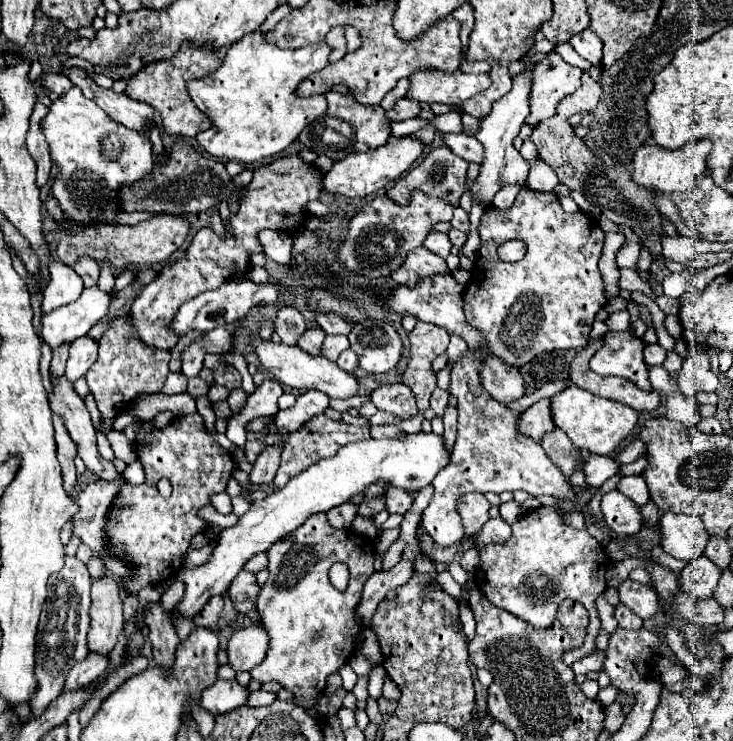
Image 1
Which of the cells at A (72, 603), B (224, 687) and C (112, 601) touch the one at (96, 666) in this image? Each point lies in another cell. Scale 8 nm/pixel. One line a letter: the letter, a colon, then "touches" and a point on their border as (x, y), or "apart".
A: touches (71, 668)
B: apart
C: touches (98, 654)

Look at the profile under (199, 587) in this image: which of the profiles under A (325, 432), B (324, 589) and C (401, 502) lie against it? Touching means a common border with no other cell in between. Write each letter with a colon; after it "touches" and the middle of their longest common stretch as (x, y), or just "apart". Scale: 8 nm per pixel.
A: touches (321, 459)
B: touches (295, 529)
C: touches (401, 488)

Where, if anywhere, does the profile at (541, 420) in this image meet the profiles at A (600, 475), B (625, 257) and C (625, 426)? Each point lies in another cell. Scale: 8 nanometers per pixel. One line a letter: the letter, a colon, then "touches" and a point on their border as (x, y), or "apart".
A: apart
B: apart
C: touches (550, 414)

